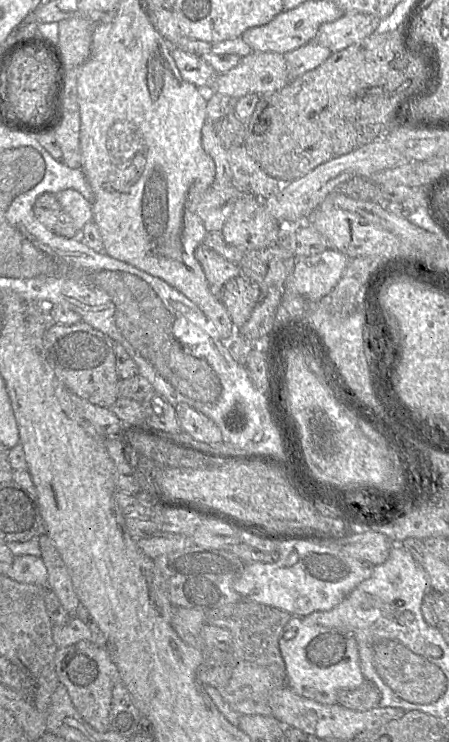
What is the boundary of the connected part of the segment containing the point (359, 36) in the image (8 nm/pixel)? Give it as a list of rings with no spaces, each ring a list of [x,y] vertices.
[[[344,13],[339,19],[320,26],[313,42],[332,52],[343,50],[373,34],[380,18],[365,13]]]

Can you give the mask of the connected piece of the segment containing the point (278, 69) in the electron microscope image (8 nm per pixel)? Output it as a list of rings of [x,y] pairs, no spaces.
[[[253,51],[231,70],[219,73],[213,91],[239,99],[250,93],[275,92],[289,82],[284,54]]]

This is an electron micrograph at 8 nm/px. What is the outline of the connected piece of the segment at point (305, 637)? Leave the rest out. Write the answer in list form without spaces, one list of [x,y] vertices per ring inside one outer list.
[[[291,616],[279,640],[287,686],[298,695],[318,703],[337,704],[341,690],[357,689],[366,681],[360,667],[356,639],[345,628],[307,625],[299,617],[304,616]]]

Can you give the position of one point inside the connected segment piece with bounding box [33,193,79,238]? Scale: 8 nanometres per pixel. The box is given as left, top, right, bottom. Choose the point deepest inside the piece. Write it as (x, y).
(47, 209)

